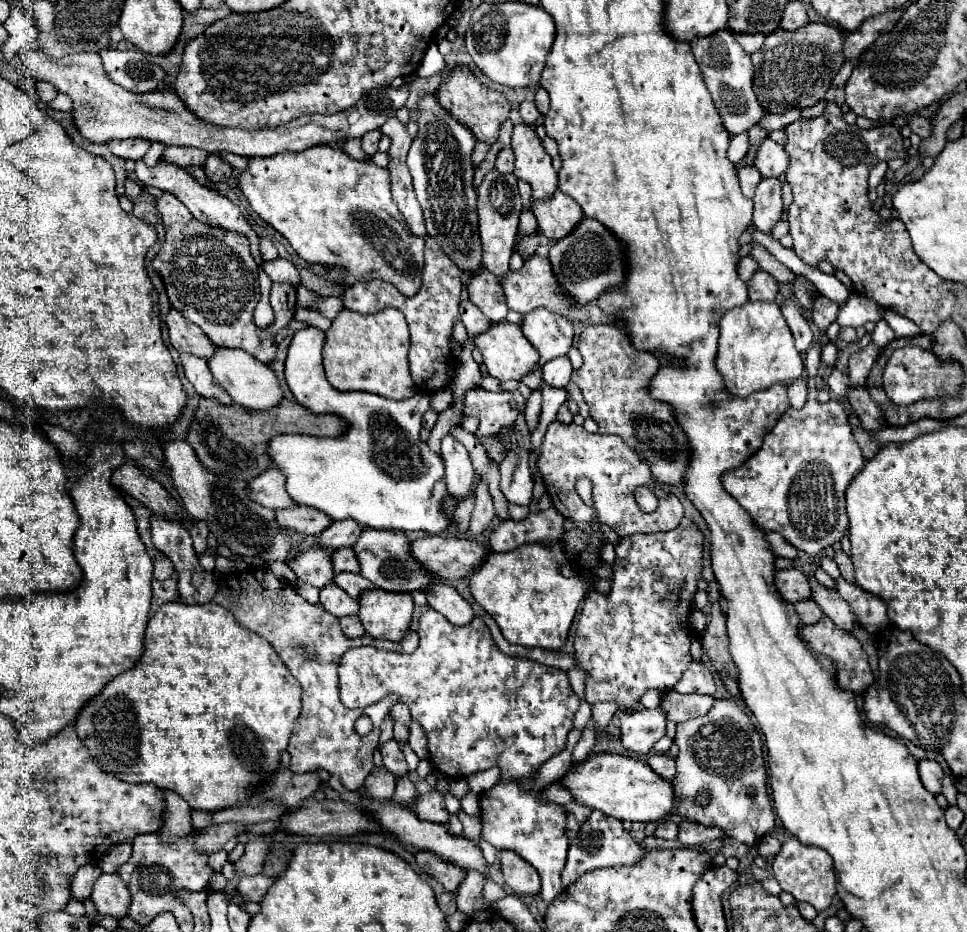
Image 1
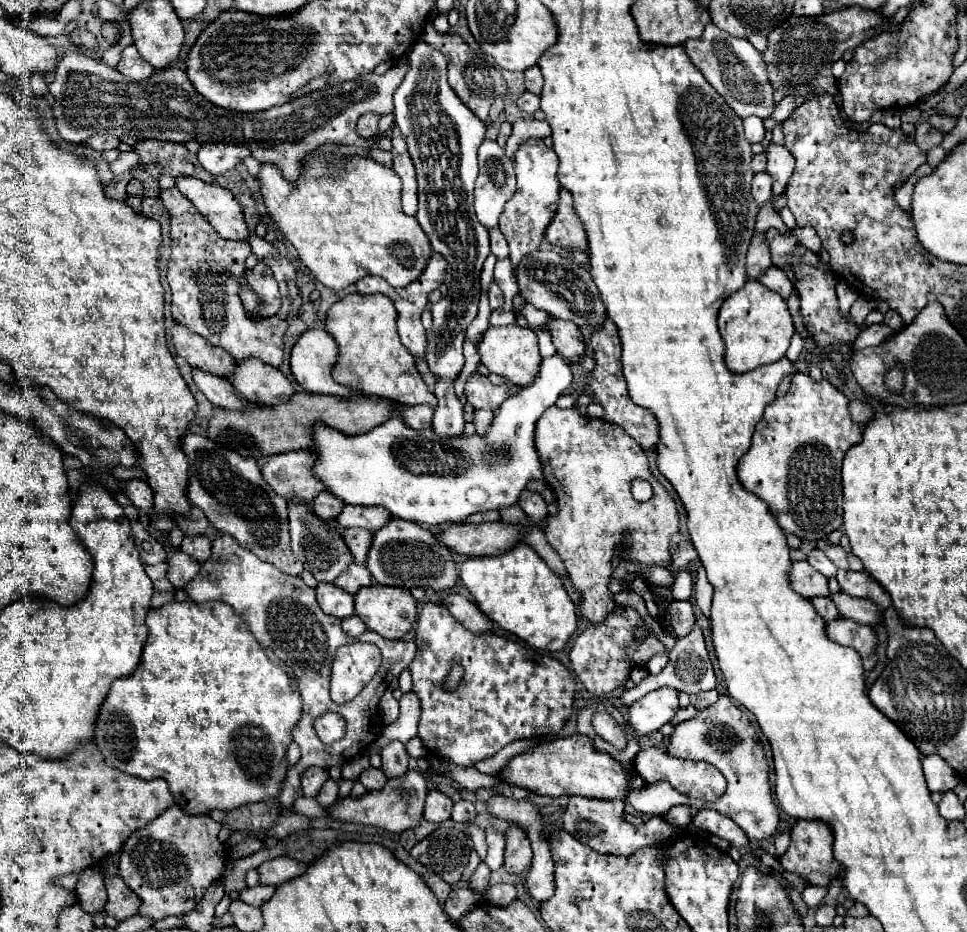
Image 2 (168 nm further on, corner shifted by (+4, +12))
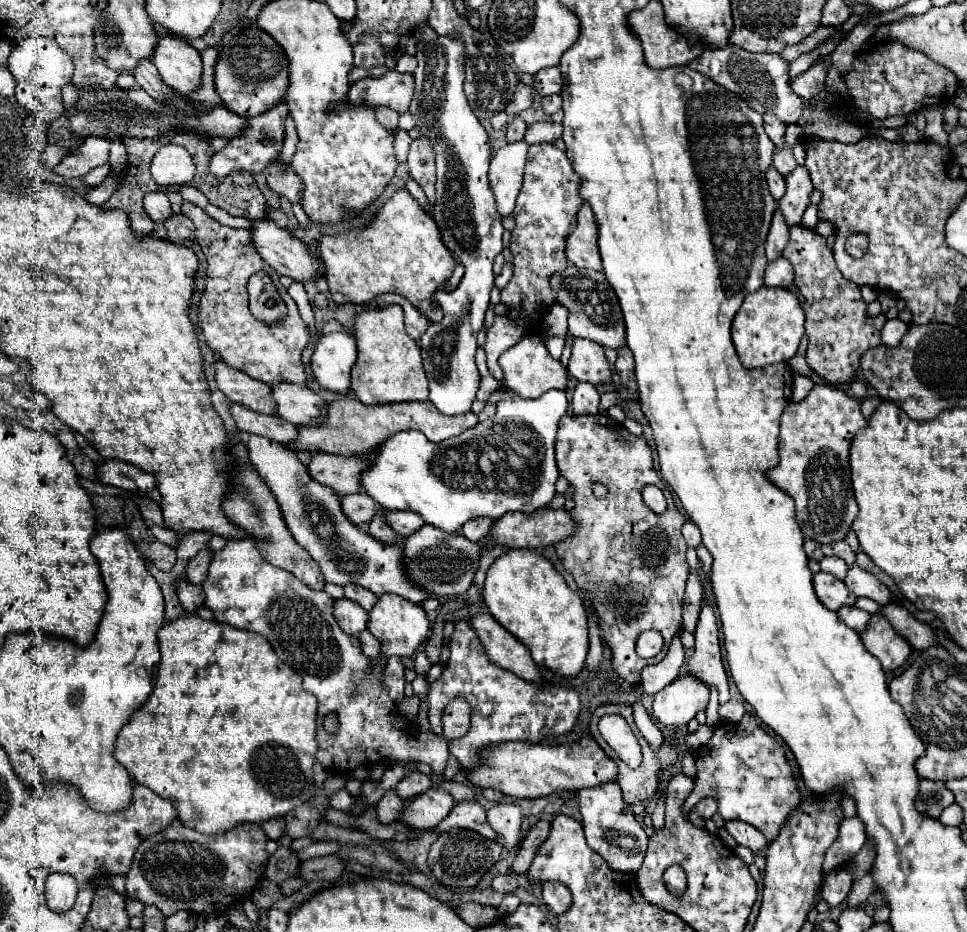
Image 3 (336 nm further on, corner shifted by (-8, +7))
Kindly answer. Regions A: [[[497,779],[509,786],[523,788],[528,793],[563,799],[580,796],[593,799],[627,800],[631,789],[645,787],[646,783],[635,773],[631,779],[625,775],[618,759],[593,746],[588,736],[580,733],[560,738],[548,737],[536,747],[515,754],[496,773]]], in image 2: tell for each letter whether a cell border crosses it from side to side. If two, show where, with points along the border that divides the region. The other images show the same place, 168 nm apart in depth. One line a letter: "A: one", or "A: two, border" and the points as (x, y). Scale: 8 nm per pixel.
A: one

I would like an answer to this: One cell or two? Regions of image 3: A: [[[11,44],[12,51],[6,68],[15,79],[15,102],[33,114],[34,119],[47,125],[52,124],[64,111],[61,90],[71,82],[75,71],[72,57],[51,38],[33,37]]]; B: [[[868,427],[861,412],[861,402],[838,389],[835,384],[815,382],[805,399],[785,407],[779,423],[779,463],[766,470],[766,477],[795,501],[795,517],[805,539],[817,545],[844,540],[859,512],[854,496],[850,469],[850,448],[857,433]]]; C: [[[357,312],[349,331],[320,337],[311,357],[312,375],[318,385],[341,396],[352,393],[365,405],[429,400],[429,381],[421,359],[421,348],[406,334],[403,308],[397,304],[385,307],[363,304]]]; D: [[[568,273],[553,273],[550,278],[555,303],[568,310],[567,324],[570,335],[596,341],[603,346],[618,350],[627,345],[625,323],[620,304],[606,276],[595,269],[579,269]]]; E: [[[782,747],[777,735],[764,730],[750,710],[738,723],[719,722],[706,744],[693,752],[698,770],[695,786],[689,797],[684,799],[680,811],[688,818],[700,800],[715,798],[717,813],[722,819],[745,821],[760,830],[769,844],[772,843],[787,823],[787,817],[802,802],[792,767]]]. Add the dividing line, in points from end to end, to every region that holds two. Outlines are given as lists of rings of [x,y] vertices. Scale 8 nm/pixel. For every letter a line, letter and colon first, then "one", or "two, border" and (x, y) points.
A: one
B: one
C: two, border (349, 331), (355, 341), (357, 350), (350, 370), (351, 392)
D: one
E: one

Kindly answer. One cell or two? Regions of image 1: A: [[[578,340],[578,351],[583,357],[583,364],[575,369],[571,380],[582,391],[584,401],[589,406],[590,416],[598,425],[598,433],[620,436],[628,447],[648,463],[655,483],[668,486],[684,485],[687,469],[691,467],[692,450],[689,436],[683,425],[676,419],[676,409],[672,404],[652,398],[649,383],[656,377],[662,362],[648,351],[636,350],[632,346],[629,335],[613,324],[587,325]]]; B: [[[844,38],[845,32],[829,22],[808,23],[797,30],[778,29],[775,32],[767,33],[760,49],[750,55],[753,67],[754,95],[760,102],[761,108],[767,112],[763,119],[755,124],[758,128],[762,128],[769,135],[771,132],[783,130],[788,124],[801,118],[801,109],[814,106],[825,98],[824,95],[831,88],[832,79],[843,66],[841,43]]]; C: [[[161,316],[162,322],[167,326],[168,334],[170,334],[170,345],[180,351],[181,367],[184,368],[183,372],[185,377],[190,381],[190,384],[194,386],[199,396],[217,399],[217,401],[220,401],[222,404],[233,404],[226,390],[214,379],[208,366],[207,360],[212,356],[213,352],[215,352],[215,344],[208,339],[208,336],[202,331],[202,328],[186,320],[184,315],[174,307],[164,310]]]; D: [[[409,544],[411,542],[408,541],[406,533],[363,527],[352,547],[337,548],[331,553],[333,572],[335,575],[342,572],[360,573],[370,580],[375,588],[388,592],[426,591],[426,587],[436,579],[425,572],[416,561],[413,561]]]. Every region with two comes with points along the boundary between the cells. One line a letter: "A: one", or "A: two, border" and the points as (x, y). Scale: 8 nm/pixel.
A: one
B: two, border (800, 109), (795, 107), (781, 113), (767, 113)
C: two, border (180, 351), (189, 351), (192, 354), (199, 355), (206, 361)
D: two, border (352, 547), (351, 550), (355, 555), (359, 572)

